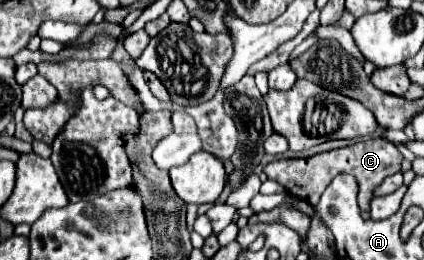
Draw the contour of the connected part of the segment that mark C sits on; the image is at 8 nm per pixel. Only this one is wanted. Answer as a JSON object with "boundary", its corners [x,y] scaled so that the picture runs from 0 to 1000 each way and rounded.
{"boundary":[[[875,535],[875,542],[833,550],[833,558],[818,558],[804,573],[785,573],[771,588],[752,588],[738,604],[653,612],[653,619],[639,619],[620,658],[630,665],[634,688],[663,704],[686,750],[696,750],[733,788],[752,781],[752,758],[776,719],[776,704],[785,696],[790,673],[828,665],[847,704],[847,796],[851,796],[851,812],[870,812],[884,727],[903,704],[908,681],[946,658],[946,619],[950,619],[950,596],[941,588],[941,573],[927,550],[917,550],[908,535]]]}

